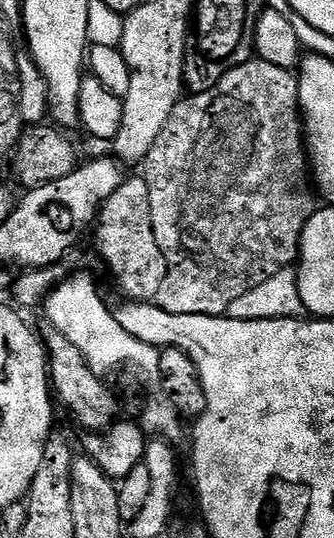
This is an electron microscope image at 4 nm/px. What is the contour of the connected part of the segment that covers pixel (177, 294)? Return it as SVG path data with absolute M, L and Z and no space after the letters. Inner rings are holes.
M252 58L248 62L228 70L228 74L224 74L224 78L220 78L220 82L216 82L216 86L212 86L212 90L196 92L179 100L177 106L172 110L172 114L168 114L168 122L164 122L164 130L160 130L160 135L156 138L156 143L152 145L152 150L148 150L144 161L145 168L144 179L148 182L148 202L152 206L152 230L156 230L156 246L160 246L160 250L166 259L164 286L160 286L160 294L156 303L159 308L168 310L168 314L225 316L228 306L232 306L232 302L236 302L236 298L241 298L243 294L248 294L248 290L256 290L256 286L260 286L260 282L268 282L268 278L272 278L272 274L280 274L280 270L291 267L299 259L304 226L312 219L316 211L316 203L314 204L314 200L316 201L316 188L312 183L312 169L308 163L308 149L304 139L302 110L298 106L298 77L291 69L272 66L272 62L264 62L263 60Z

